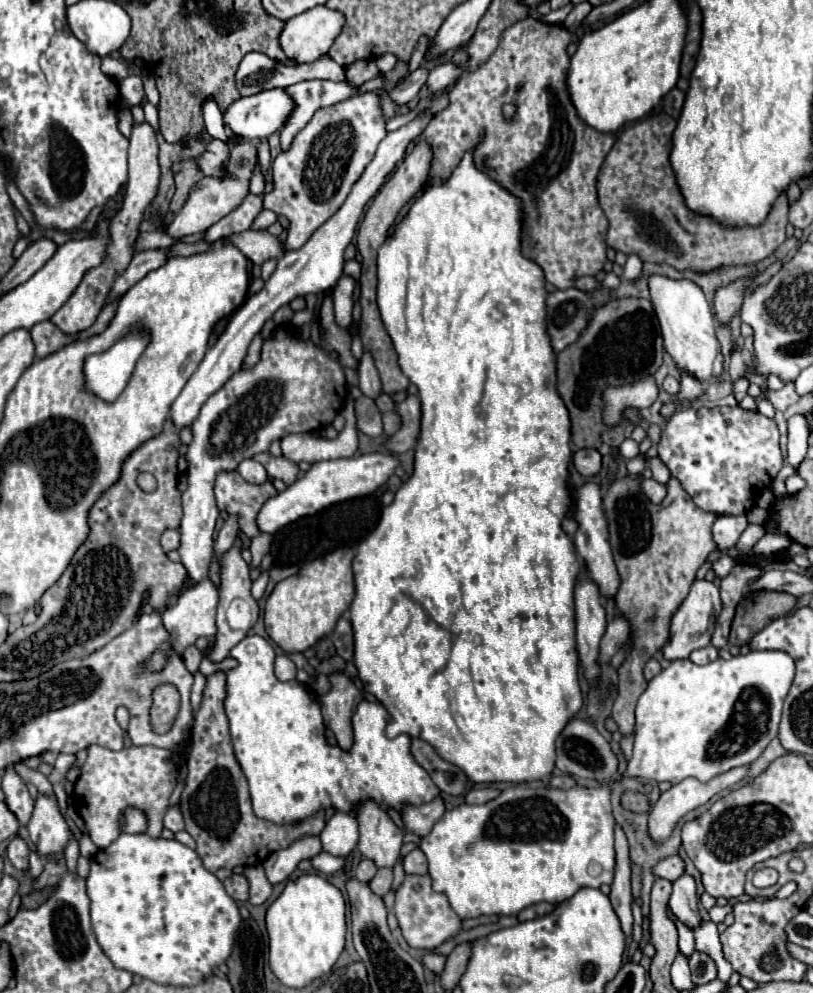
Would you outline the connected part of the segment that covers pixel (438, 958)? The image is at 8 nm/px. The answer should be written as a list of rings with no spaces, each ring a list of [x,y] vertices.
[[[433,950],[431,952],[425,952],[423,956],[423,966],[427,966],[431,972],[439,974],[443,970],[443,964],[445,964],[445,956],[443,954],[435,954]]]

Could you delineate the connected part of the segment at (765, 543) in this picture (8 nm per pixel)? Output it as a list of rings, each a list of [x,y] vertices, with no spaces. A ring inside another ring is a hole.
[[[767,532],[767,534],[755,544],[755,552],[757,552],[757,554],[773,554],[773,552],[779,552],[779,550],[789,548],[789,544],[791,544],[791,538],[789,538],[789,536],[779,534],[779,532]]]

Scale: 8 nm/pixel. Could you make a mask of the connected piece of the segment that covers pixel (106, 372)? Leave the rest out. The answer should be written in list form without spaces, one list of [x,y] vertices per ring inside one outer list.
[[[127,336],[113,344],[103,354],[93,354],[85,360],[85,386],[105,402],[113,402],[127,386],[135,362],[143,354],[147,338]]]

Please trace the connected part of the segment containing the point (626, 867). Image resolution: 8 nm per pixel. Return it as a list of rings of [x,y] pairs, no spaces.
[[[621,826],[615,828],[615,850],[617,850],[617,868],[615,868],[615,880],[611,884],[609,898],[611,898],[617,918],[621,920],[623,934],[631,936],[631,930],[633,930],[633,914],[631,914],[633,896],[631,896],[631,886],[629,886],[631,862],[629,862],[629,844]]]

